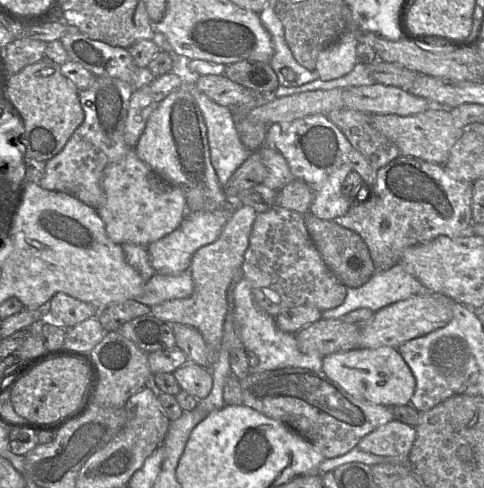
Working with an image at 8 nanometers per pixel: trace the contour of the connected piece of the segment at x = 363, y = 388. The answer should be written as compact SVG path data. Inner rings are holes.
M390 346L379 348L357 347L324 356L322 370L344 391L359 400L386 407L410 404L416 389L416 379L398 349Z

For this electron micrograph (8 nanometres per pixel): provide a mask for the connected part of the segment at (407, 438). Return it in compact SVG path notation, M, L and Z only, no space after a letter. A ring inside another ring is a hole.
M393 419L364 436L357 447L382 457L408 457L415 439L415 427Z

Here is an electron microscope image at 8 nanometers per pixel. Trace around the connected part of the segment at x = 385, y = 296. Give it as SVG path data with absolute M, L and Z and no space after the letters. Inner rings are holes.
M398 263L384 272L375 274L362 286L347 288L343 303L322 311L322 319L340 319L347 313L369 308L376 312L412 295L426 292L426 288Z

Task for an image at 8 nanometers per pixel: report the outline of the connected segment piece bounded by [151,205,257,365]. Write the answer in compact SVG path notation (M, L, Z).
M239 205L233 209L220 236L199 248L192 256L192 294L187 298L167 300L151 307L151 314L162 321L195 327L211 351L211 365L215 361L215 354L221 349L223 324L228 313L227 291L237 277L242 277L241 267L256 216L257 212L249 205Z

